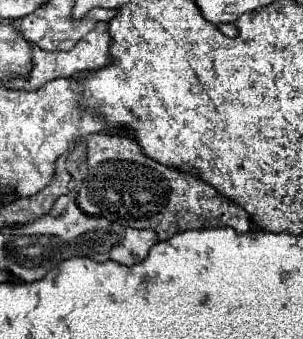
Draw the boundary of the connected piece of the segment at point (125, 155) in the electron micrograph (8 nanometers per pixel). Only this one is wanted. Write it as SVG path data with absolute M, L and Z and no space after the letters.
M91 134L87 142L89 176L77 192L77 206L89 216L105 216L113 222L133 228L151 228L159 240L169 240L183 230L233 228L237 234L249 232L249 214L235 202L215 192L203 180L191 174L163 166L147 158L139 144L119 134Z

